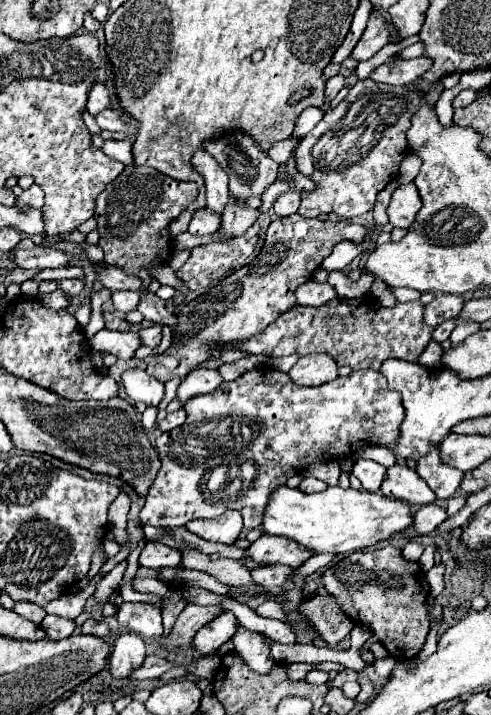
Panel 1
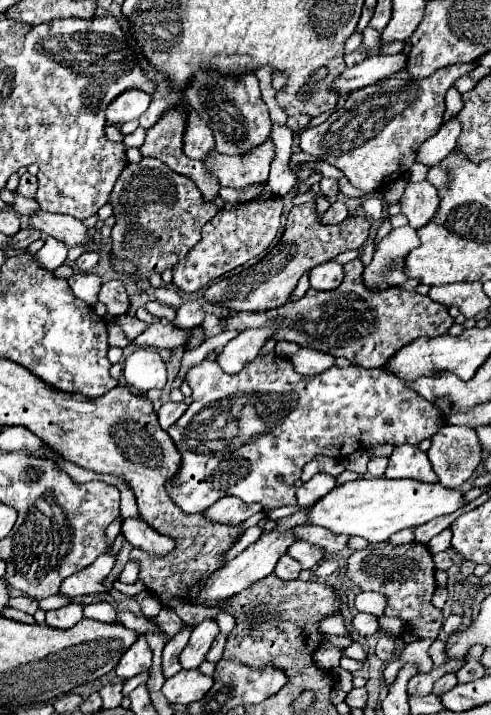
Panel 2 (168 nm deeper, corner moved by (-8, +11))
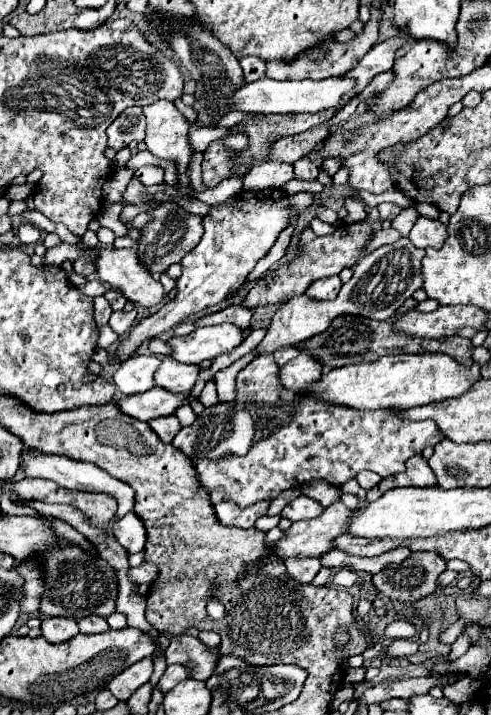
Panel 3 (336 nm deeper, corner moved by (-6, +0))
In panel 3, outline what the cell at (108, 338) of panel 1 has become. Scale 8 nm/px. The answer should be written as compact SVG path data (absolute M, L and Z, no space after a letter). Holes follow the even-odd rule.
M222 323L212 327L194 329L184 337L170 337L166 343L170 347L170 357L180 363L200 363L204 359L214 359L220 353L228 353L244 341L242 329Z

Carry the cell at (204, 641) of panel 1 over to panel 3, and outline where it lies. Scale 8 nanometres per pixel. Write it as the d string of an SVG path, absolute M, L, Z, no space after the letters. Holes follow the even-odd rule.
M168 665L168 669L166 669L166 673L162 675L162 679L160 679L160 683L158 683L158 687L166 693L166 691L170 691L174 685L178 685L180 681L186 681L190 677L190 671L186 669L186 665Z

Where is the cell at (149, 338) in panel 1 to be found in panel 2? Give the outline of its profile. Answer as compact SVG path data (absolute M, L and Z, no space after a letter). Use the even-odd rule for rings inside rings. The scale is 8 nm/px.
M196 298L196 300L190 300L190 302L186 302L186 304L182 304L178 308L178 316L176 316L174 324L178 328L194 328L194 326L200 326L204 322L204 316L208 312L214 314L216 318L220 318L220 320L238 314L238 312L232 312L230 308L220 308L220 304L216 304L216 302L208 302L204 298Z

